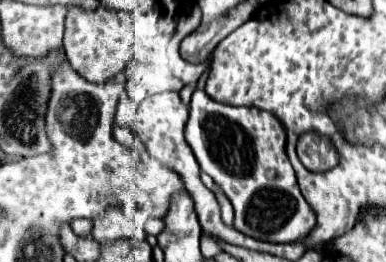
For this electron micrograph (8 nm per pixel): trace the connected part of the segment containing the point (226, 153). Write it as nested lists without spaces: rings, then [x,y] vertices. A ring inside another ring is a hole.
[[[195,91],[185,139],[201,171],[205,171],[229,197],[235,209],[235,229],[261,241],[293,243],[315,227],[315,213],[301,195],[295,171],[285,155],[281,123],[273,119],[271,113],[255,107],[217,103],[205,91]]]

